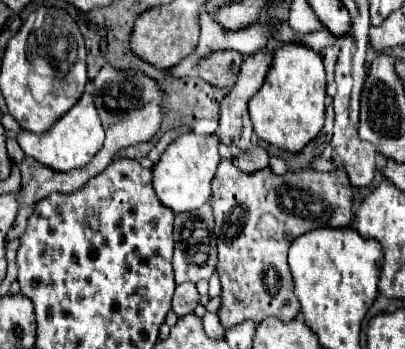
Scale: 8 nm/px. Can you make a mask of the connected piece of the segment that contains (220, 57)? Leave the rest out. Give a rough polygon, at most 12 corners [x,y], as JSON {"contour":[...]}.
{"contour":[[213,51],[197,61],[197,75],[231,89],[243,57]]}

